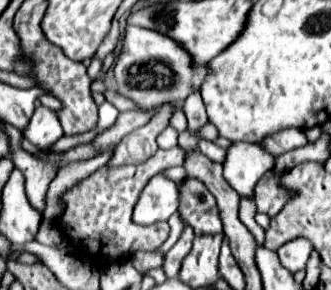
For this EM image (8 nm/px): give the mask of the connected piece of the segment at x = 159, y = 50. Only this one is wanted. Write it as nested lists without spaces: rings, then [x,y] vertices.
[[[128,26],[122,52],[118,54],[118,62],[114,66],[114,78],[118,92],[136,104],[170,104],[184,102],[192,92],[200,92],[202,78],[206,78],[206,66],[208,64],[194,66],[192,56],[176,40],[166,38],[166,34]]]

